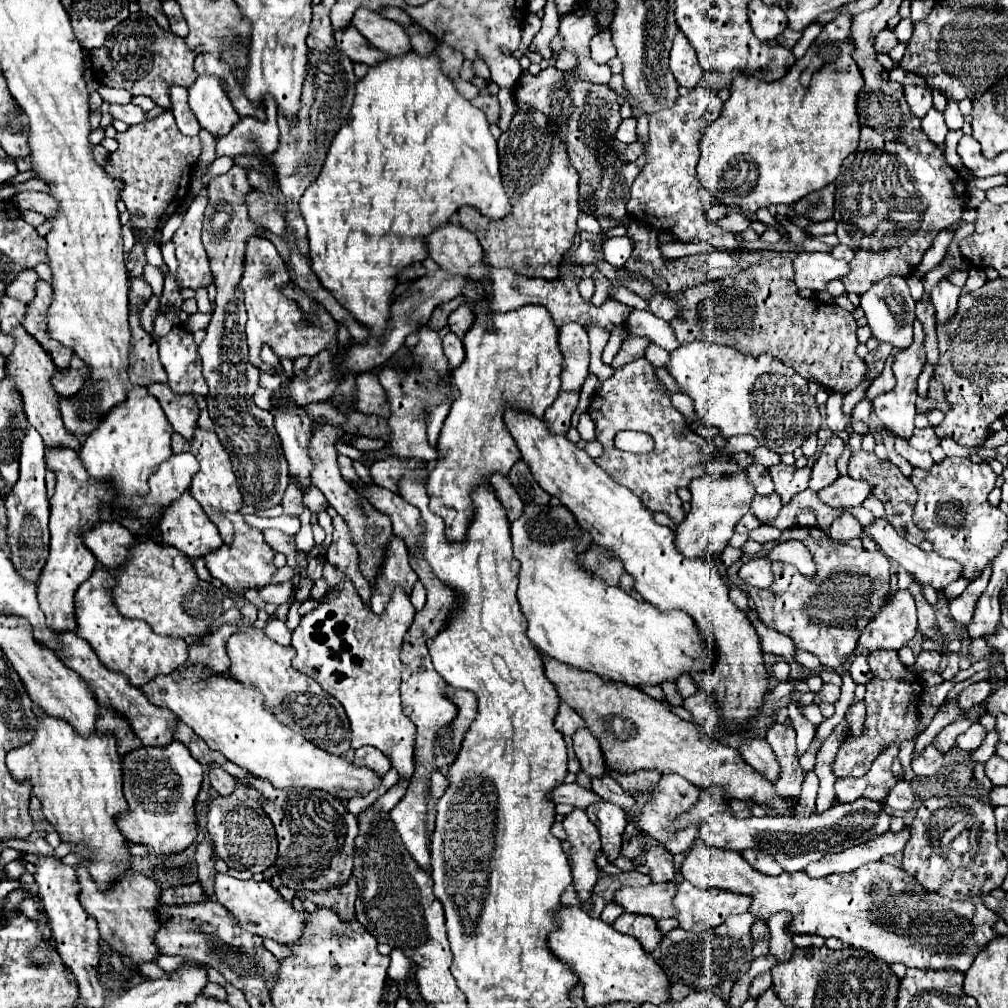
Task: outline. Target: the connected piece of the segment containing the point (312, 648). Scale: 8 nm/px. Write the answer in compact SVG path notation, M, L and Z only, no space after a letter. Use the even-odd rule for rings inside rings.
M344 580L342 588L328 596L326 602L322 602L316 610L302 616L298 628L292 636L292 646L296 650L294 656L294 668L302 674L314 678L322 690L326 690L330 696L334 696L346 710L346 716L350 720L352 728L352 749L362 746L374 746L378 748L386 758L390 758L392 768L398 770L398 780L408 780L414 772L414 724L402 714L400 706L400 674L402 674L402 662L400 662L400 650L402 650L402 638L408 632L412 620L414 620L414 606L410 598L398 588L394 588L394 596L386 608L384 616L374 616L372 610L368 610L362 600L358 598L352 582Z

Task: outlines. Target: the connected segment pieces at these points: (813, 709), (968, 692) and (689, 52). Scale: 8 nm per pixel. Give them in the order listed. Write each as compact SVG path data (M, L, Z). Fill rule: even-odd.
M810 704L810 706L804 706L804 708L800 708L800 712L802 712L802 716L804 718L808 718L812 724L822 724L822 714L820 714L820 708L816 706L816 704Z
M980 680L980 682L974 682L970 684L968 688L964 688L958 696L958 708L962 712L968 712L970 708L982 704L992 692L992 684L988 680Z
M682 30L676 32L672 50L670 50L670 70L680 86L696 88L696 84L702 78L702 66L698 66L698 58L694 48L690 46L688 38L682 34Z

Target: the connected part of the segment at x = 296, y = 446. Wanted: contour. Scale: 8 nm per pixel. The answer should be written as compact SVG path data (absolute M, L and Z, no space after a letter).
M274 410L274 422L282 452L288 460L288 474L296 480L298 488L306 492L312 486L310 472L314 470L314 462L308 454L314 422L304 410L298 414L290 414L290 410Z

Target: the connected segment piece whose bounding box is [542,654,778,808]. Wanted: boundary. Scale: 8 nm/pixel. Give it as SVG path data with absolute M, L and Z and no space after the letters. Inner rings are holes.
M542 654L546 678L556 686L562 702L574 708L586 722L588 730L596 736L602 748L602 756L608 768L618 772L634 772L640 768L656 768L662 774L674 772L688 782L706 790L710 784L726 786L726 794L736 800L752 800L758 806L774 806L776 790L764 778L758 778L750 766L742 760L740 752L722 746L716 738L698 734L692 722L686 722L672 714L666 704L656 702L636 688L624 684L602 682L590 672L578 672L554 658Z

